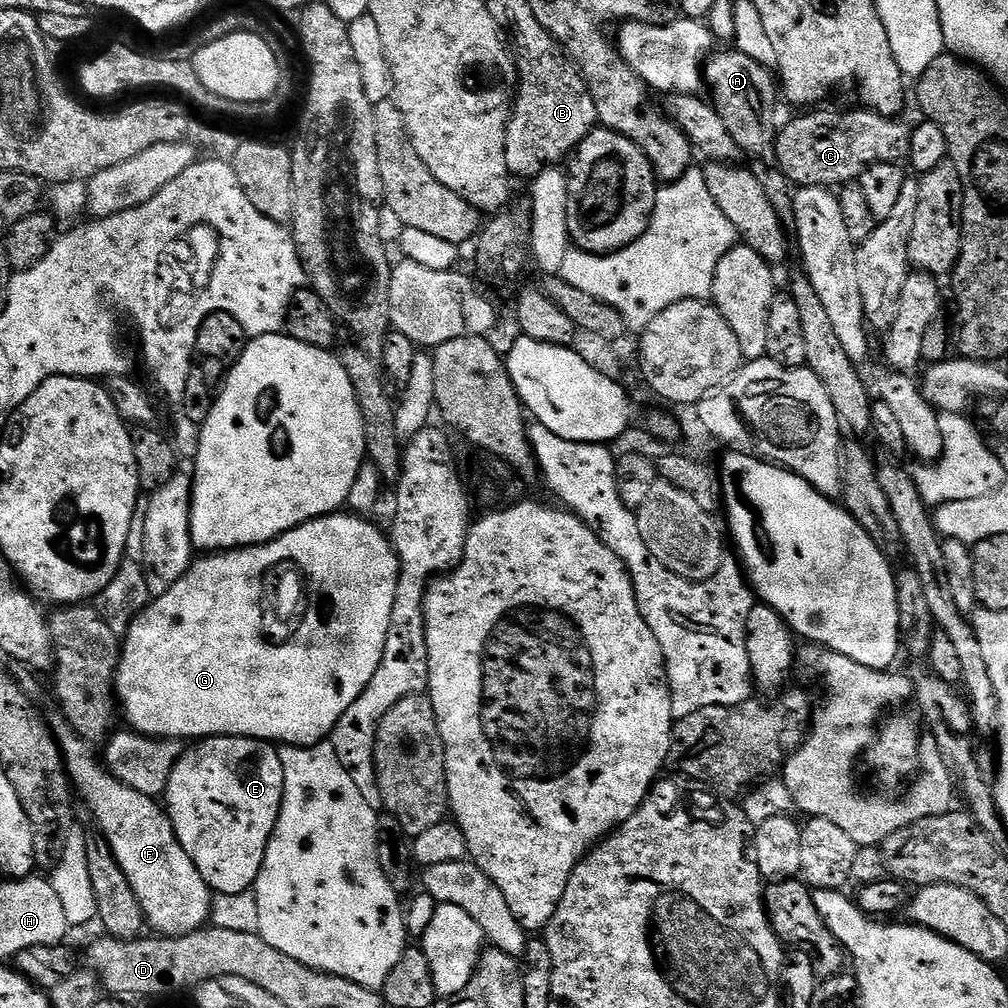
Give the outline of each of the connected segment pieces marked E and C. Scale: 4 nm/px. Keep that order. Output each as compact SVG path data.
M209 736L192 746L189 752L188 749L181 751L179 760L172 768L162 797L163 803L182 850L190 854L190 862L198 866L198 874L202 874L213 893L243 896L253 887L262 870L271 834L280 817L284 797L280 753L269 741L255 740L249 736Z
M863 106L857 108L857 112L818 110L798 116L779 129L776 137L776 163L790 184L795 187L822 186L832 190L859 181L860 175L870 166L900 162L907 157L912 133L909 125L903 124L903 119L883 116Z

